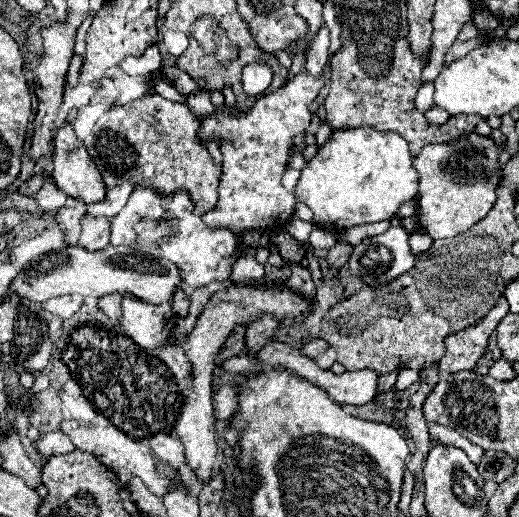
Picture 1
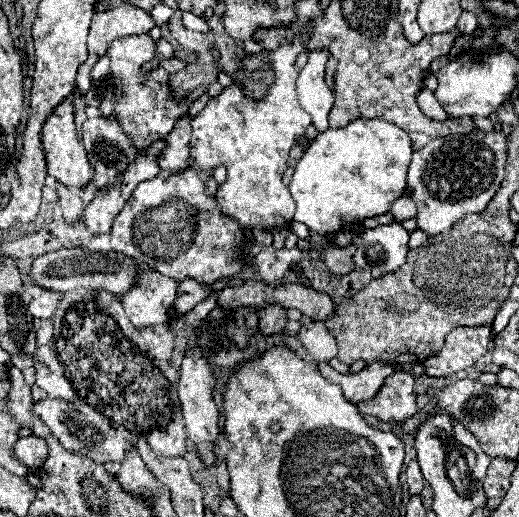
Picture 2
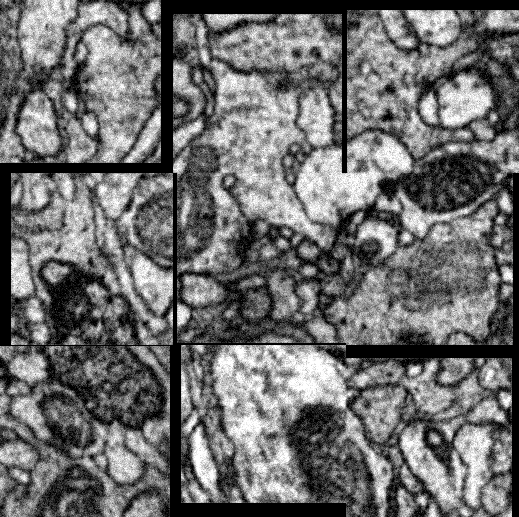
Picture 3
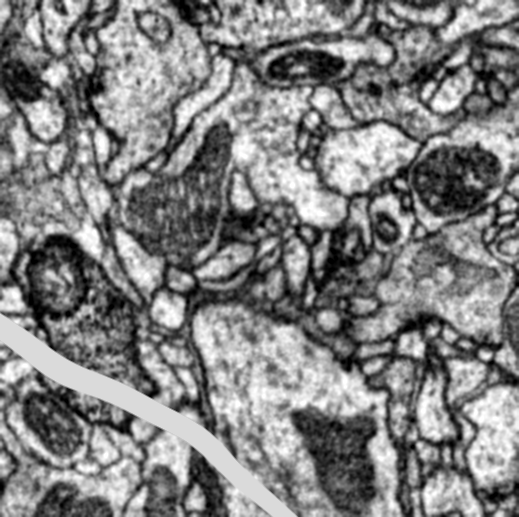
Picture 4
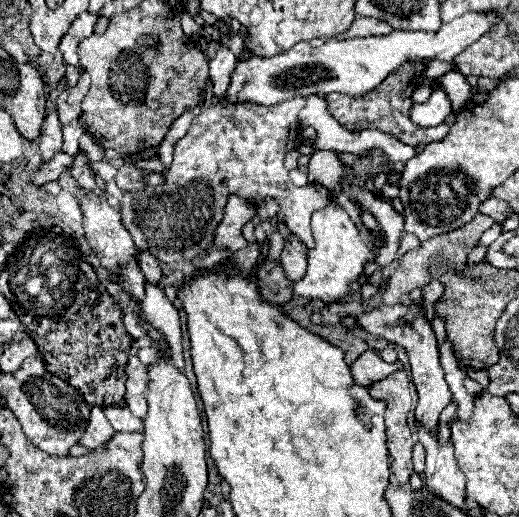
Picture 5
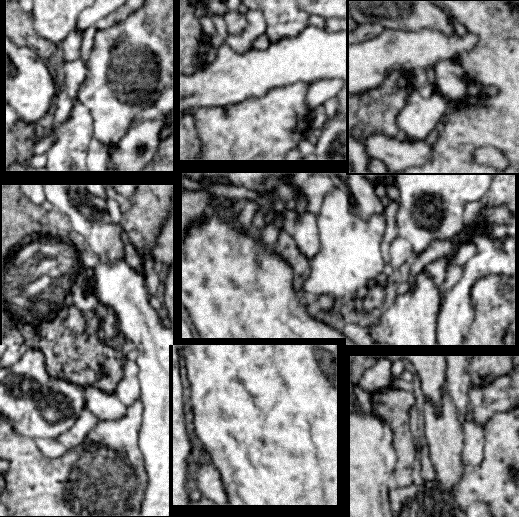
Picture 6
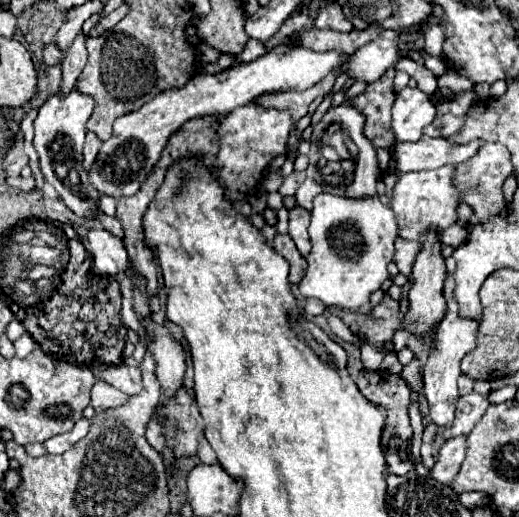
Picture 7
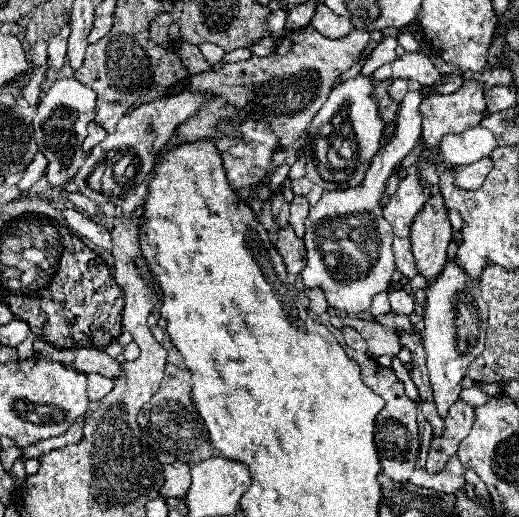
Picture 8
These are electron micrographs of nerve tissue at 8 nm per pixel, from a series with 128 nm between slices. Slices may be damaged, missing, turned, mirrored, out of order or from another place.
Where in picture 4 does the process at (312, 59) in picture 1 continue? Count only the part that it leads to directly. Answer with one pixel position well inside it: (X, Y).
(327, 102)

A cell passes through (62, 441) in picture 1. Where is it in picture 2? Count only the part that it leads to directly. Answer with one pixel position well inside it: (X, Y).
(33, 451)

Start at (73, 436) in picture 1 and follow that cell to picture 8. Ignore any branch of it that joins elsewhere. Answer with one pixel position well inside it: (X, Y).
(33, 400)

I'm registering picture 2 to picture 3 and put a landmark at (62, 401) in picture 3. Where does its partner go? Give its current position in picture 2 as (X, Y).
(66, 401)

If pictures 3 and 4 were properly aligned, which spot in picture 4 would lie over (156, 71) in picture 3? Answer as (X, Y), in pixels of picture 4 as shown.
(179, 67)

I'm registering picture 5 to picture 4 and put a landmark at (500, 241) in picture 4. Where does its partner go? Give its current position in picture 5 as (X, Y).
(496, 247)

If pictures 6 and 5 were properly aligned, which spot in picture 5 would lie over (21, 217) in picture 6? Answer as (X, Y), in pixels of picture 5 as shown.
(20, 205)

